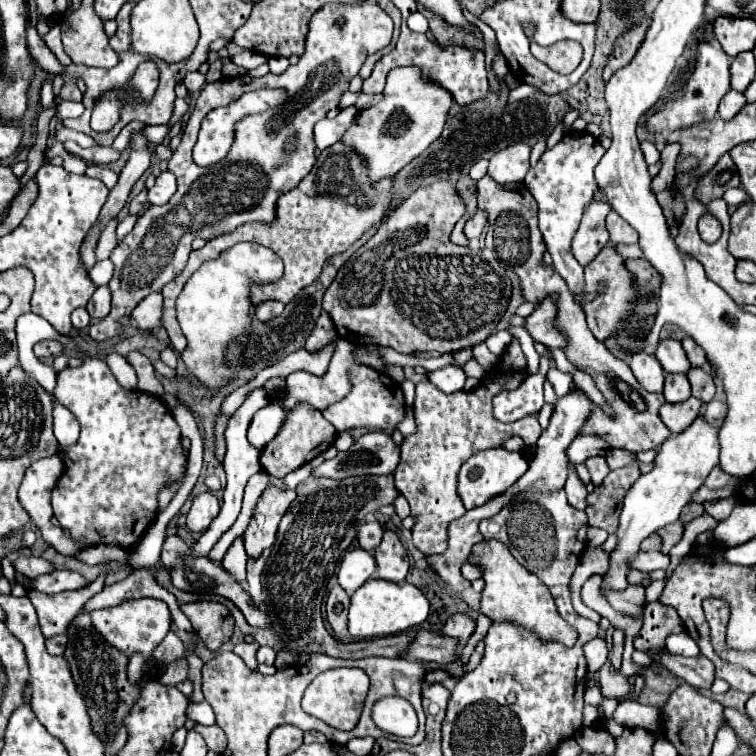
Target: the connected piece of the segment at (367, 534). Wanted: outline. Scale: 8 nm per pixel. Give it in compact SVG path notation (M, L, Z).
M365 522L359 526L359 534L357 534L357 542L363 550L373 552L375 546L379 546L383 536L383 528L379 522Z

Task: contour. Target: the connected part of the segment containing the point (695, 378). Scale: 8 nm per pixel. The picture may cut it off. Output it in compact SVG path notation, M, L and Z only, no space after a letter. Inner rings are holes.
M691 368L687 372L691 388L693 388L693 396L701 398L703 402L711 402L715 396L715 382L713 376L709 372L705 372L703 368Z

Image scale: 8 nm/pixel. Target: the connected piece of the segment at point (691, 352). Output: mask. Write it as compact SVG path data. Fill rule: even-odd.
M689 336L683 338L683 348L687 352L687 358L693 366L705 366L707 364L707 358L705 358L705 352L699 348L699 344L695 340L691 340Z

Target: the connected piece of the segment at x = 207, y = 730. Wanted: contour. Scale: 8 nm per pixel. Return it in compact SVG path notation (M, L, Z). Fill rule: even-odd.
M197 724L195 730L205 738L209 750L223 752L227 748L227 738L225 738L225 734L219 726L201 726L201 724Z

